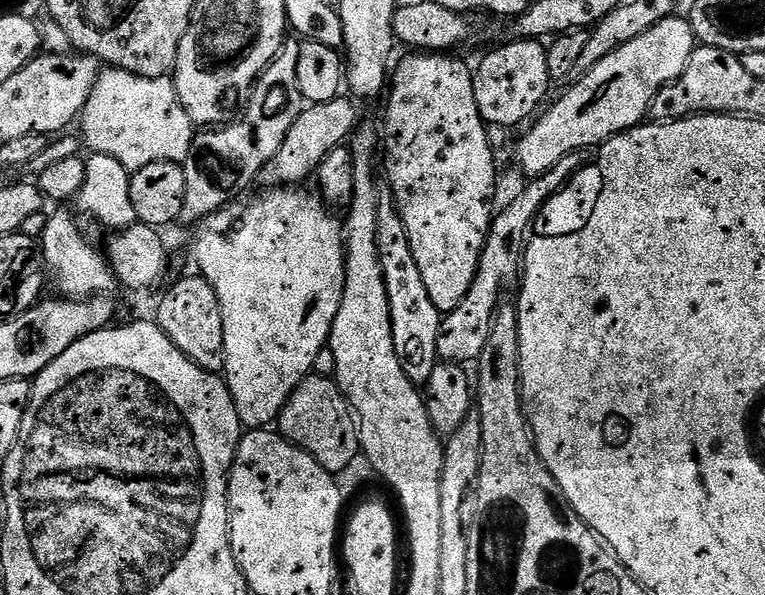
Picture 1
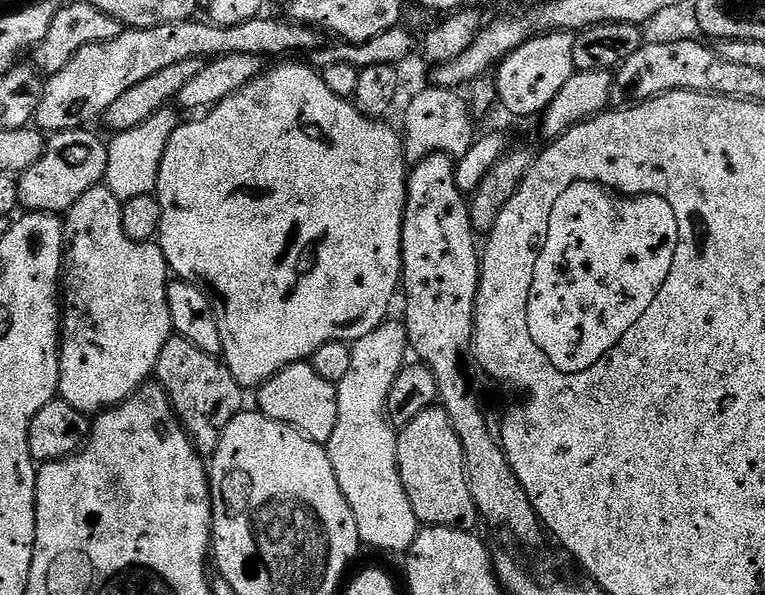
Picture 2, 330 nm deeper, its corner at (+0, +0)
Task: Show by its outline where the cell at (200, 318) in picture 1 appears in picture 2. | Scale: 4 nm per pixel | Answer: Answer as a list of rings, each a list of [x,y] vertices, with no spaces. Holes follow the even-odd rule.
[[[175,334],[166,346],[162,346],[154,376],[168,395],[172,409],[180,417],[180,423],[187,430],[197,452],[205,458],[211,457],[226,426],[230,426],[233,418],[245,407],[245,389],[232,377],[223,359],[198,350],[194,342],[186,342],[186,338]]]

